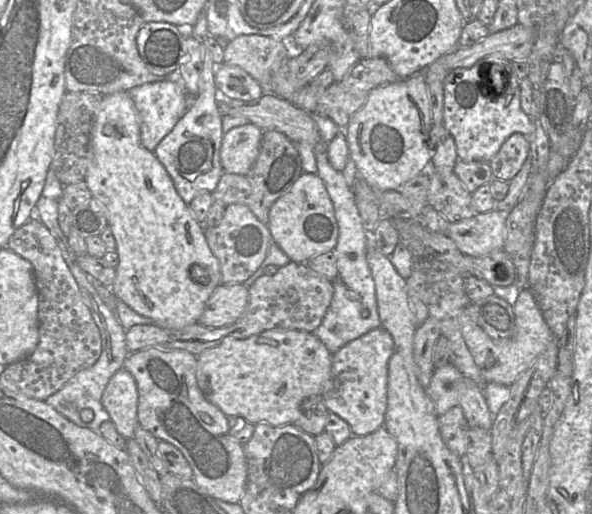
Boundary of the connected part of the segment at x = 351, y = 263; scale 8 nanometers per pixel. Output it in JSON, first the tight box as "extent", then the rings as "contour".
{"extent":[313,141,380,354],"contour":[[[320,141],[314,148],[317,175],[322,179],[333,203],[338,225],[338,240],[333,249],[337,261],[338,277],[333,282],[333,295],[321,324],[313,334],[326,346],[331,354],[350,341],[380,327],[377,311],[375,283],[367,263],[368,232],[365,230],[355,196],[346,185],[342,171],[335,170],[328,161],[327,145]]]}

